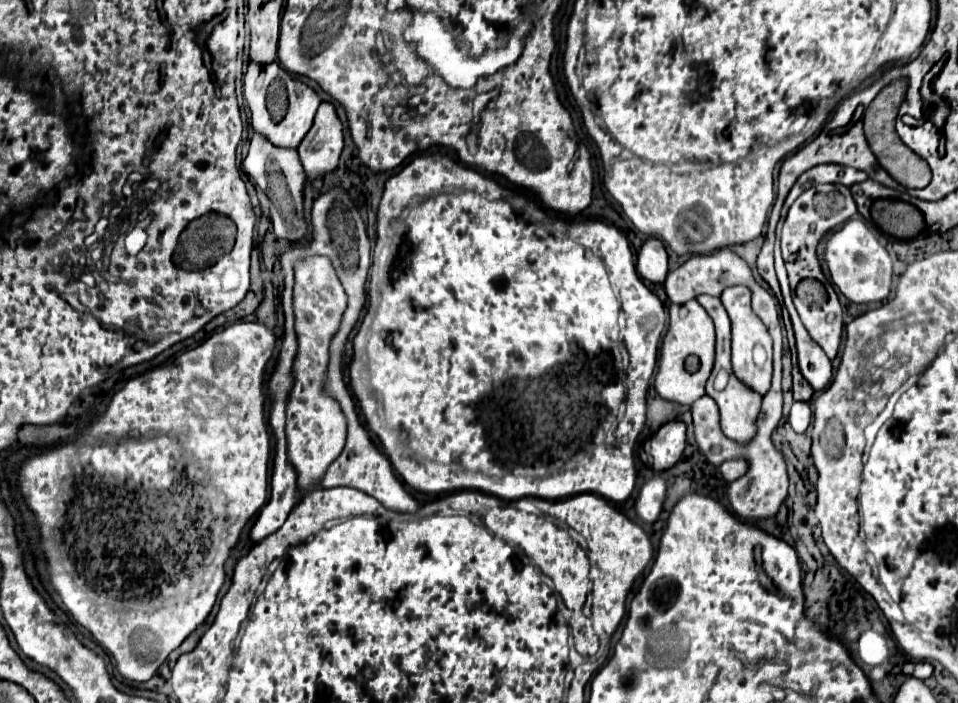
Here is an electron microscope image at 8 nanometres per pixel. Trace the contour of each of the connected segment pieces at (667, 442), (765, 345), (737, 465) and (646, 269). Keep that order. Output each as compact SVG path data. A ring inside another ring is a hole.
M672 420L662 424L650 438L644 440L640 448L640 460L652 470L668 470L672 468L686 446L686 424L680 420Z
M730 286L720 294L720 302L726 308L732 322L732 366L734 374L746 382L758 394L766 394L772 378L772 338L762 320L752 312L750 290L746 286Z
M728 460L720 466L720 472L724 480L736 480L746 472L746 462L744 460Z
M648 238L636 254L636 270L642 278L662 284L668 274L668 254L658 238Z

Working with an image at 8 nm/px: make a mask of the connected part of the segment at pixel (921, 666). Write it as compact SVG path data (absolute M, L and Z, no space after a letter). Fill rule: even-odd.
M906 662L904 664L904 674L908 674L908 676L916 676L916 678L920 678L920 680L926 680L926 678L930 678L932 676L932 666L928 664L928 662Z

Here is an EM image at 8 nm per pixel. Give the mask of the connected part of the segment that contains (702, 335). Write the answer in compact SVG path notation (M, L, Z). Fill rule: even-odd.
M688 300L684 304L670 304L668 316L670 316L670 322L668 322L668 332L660 348L660 362L658 362L658 372L654 378L654 388L662 398L690 406L694 400L698 400L704 394L704 382L708 380L712 370L714 324L712 324L712 318L696 300ZM688 354L696 354L700 358L700 370L694 374L688 374L684 370L684 360Z

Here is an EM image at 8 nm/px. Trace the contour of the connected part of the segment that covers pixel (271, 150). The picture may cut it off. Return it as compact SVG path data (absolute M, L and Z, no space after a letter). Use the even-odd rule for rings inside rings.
M254 132L250 140L248 156L242 162L242 168L252 180L266 192L270 200L270 220L274 226L274 232L280 240L288 242L300 242L300 238L306 236L306 222L302 216L302 188L304 188L304 168L298 158L298 152L294 148L278 148L274 146L266 136Z

